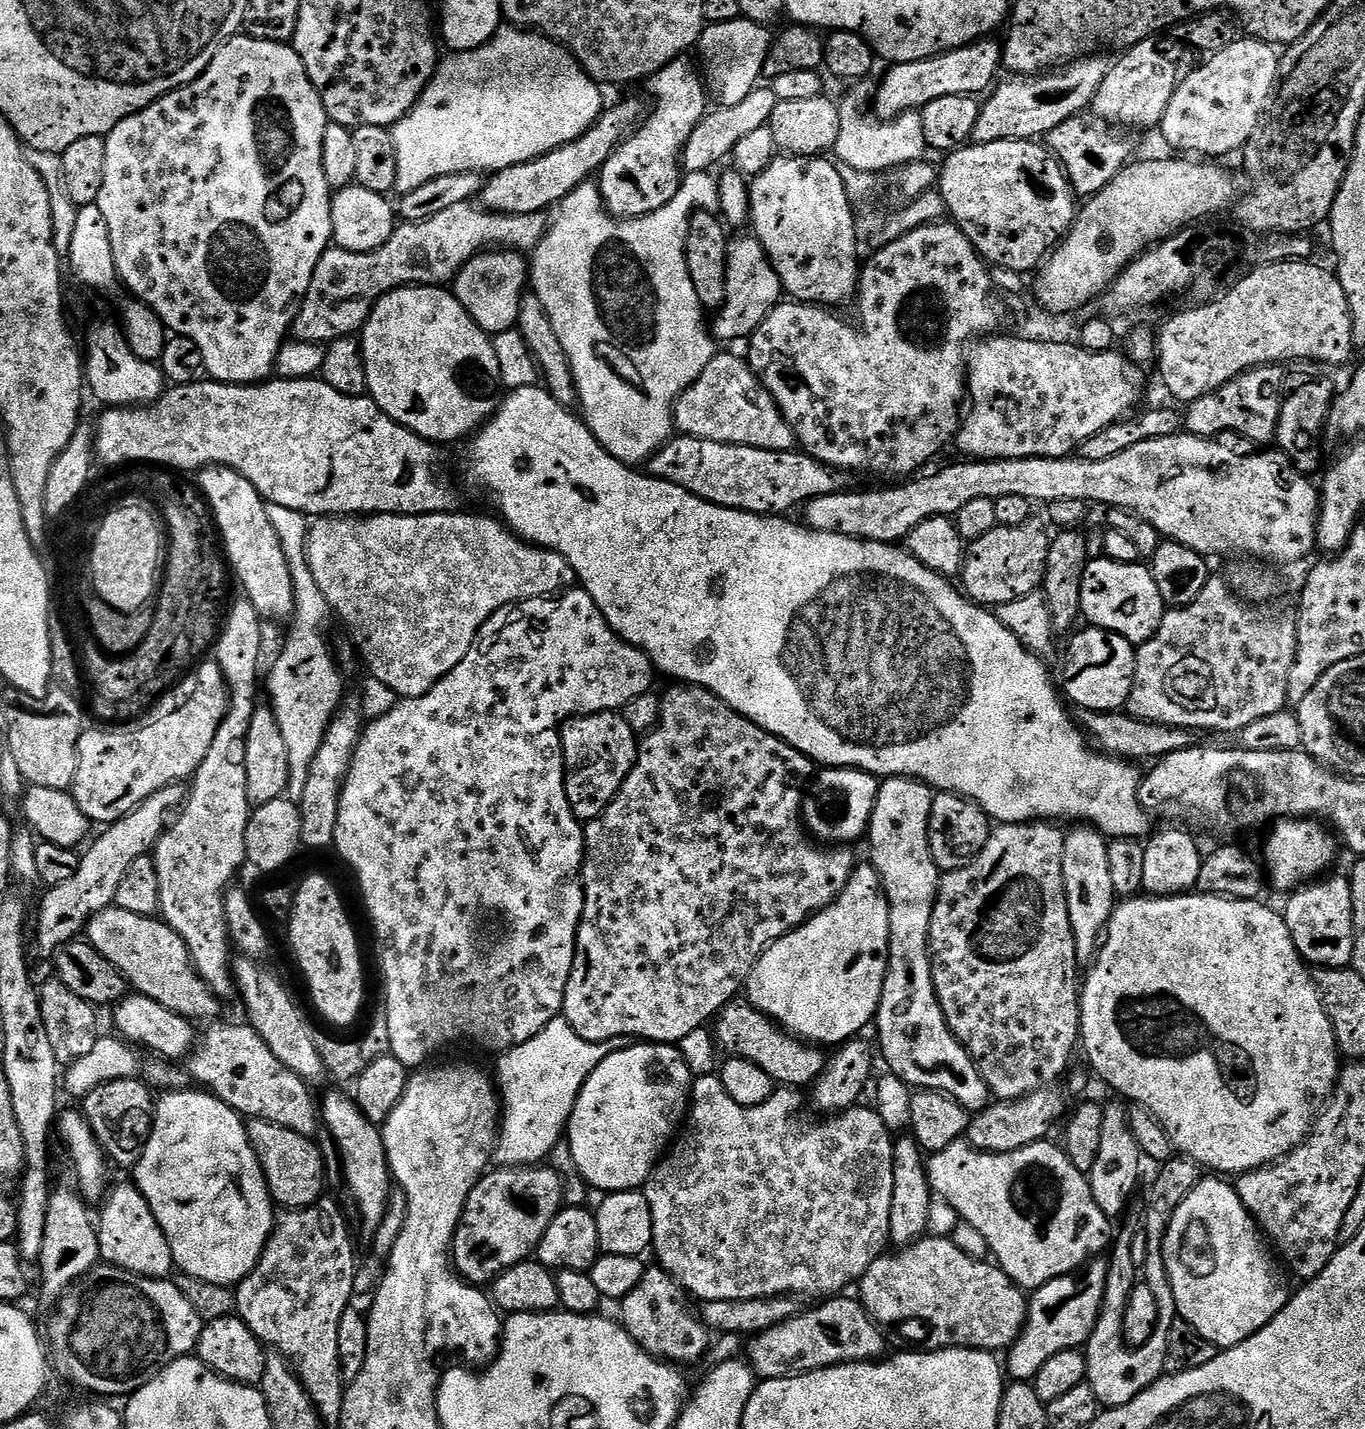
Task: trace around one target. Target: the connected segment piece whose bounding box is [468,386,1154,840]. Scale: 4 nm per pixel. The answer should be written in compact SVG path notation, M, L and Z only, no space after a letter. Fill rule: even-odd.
M543 386L509 391L492 419L471 437L470 443L468 472L486 491L492 492L503 523L527 544L562 554L575 570L579 587L594 598L608 625L626 643L641 648L659 671L661 668L666 675L673 676L673 681L708 688L735 712L794 746L794 750L806 754L817 765L861 768L877 778L907 776L933 790L955 792L973 800L1000 824L1076 820L1072 822L1083 822L1113 840L1144 838L1153 831L1154 825L1148 821L1151 820L1149 813L1138 799L1142 779L1142 772L1136 769L1139 767L1094 750L1079 723L1068 717L1065 701L1057 685L1056 688L1052 685L1052 676L1044 665L1047 663L1022 646L1019 638L1002 626L995 611L972 603L957 585L956 588L952 585L955 583L949 577L939 576L903 547L814 532L803 523L791 524L784 516L759 516L706 502L682 490L682 486L658 480L611 456L598 442L591 427L558 403Z

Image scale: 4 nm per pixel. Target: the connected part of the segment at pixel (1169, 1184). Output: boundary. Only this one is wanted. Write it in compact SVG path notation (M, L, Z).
M1173 1158L1159 1165L1155 1171L1156 1177L1152 1180L1152 1189L1144 1196L1144 1224L1142 1224L1142 1230L1146 1234L1146 1262L1142 1269L1142 1275L1144 1275L1142 1276L1142 1282L1146 1286L1150 1286L1150 1291L1154 1294L1154 1302L1158 1306L1158 1322L1154 1326L1154 1334L1150 1338L1150 1342L1146 1342L1140 1348L1131 1350L1124 1340L1122 1318L1126 1314L1126 1302L1130 1302L1130 1294L1136 1289L1138 1283L1138 1277L1136 1277L1138 1276L1138 1270L1134 1266L1134 1235L1129 1231L1122 1233L1117 1240L1115 1237L1114 1243L1111 1245L1110 1253L1112 1252L1112 1256L1107 1257L1106 1290L1102 1298L1098 1322L1090 1334L1088 1343L1083 1345L1082 1348L1084 1361L1086 1362L1086 1382L1090 1386L1090 1390L1094 1390L1094 1398L1098 1398L1101 1409L1104 1410L1126 1406L1126 1402L1134 1402L1134 1398L1138 1398L1138 1394L1142 1394L1142 1390L1146 1390L1155 1380L1165 1375L1166 1338L1170 1334L1170 1326L1174 1326L1174 1322L1178 1319L1176 1303L1174 1302L1174 1290L1170 1286L1170 1274L1166 1274L1164 1239L1166 1238L1166 1230L1174 1218L1174 1210L1178 1210L1178 1206L1182 1206L1186 1194L1190 1194L1190 1190L1194 1190L1194 1186L1200 1184L1202 1169L1200 1165L1187 1158Z

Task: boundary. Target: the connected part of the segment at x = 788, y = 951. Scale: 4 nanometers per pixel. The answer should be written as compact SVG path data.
M861 863L852 872L850 882L846 886L846 890L842 890L842 894L837 900L826 910L817 912L816 915L810 917L805 924L795 928L792 932L787 932L781 940L776 940L769 948L760 955L760 961L754 966L754 970L748 976L746 985L746 999L748 1003L755 1006L759 1012L766 1014L770 1019L775 1020L785 1032L792 1033L793 1036L799 1036L805 1042L811 1042L816 1046L825 1046L824 1044L832 1044L831 1046L839 1046L853 1038L859 1037L864 1027L871 1025L876 1018L876 1011L880 1005L882 998L882 986L886 978L886 970L888 969L888 943L890 942L890 906L888 899L884 893L882 882L878 878L876 869L871 863Z

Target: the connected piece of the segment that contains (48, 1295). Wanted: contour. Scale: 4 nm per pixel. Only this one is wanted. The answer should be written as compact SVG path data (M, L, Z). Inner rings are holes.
M57 1187L52 1193L46 1214L46 1238L42 1238L42 1254L38 1261L40 1280L44 1283L40 1292L49 1306L55 1305L73 1287L74 1280L87 1276L101 1263L93 1213L92 1216L88 1213L89 1205L69 1188Z

